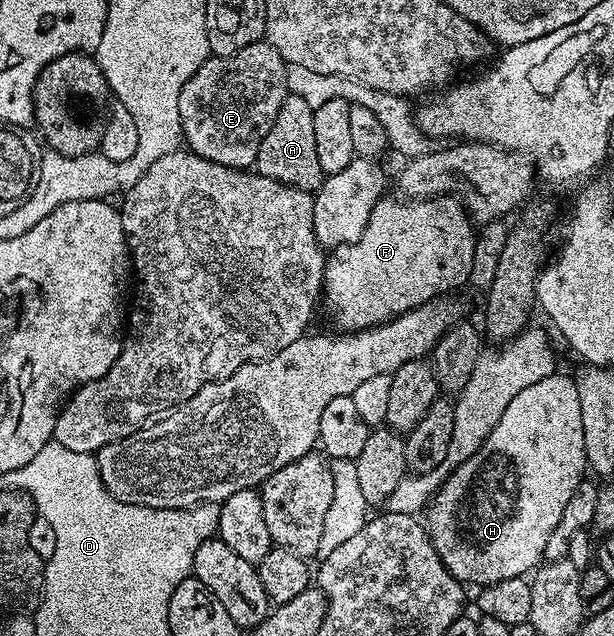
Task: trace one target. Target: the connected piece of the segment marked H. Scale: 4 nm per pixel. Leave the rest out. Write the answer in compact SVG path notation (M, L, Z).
M554 374L543 378L543 382L535 382L535 386L527 386L527 390L519 390L519 394L515 394L515 398L511 398L511 402L507 402L507 410L503 410L503 418L499 418L499 422L495 422L495 430L491 430L491 434L487 434L483 446L479 446L479 450L475 450L475 454L471 454L471 458L467 458L465 462L454 468L451 474L446 475L440 481L437 491L433 493L423 512L423 523L425 531L429 533L429 541L441 555L441 560L447 566L450 574L465 586L470 586L469 584L484 586L532 573L542 563L546 540L551 534L551 530L555 530L555 526L559 524L559 518L563 518L563 509L567 507L567 501L570 500L573 491L580 486L586 472L587 465L583 450L583 413L579 410L577 381L572 375Z

